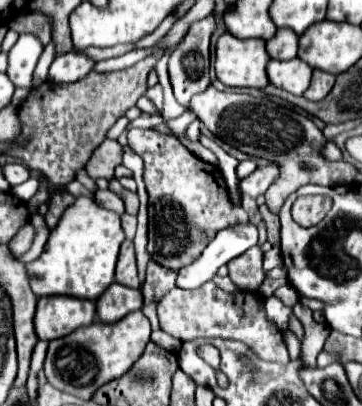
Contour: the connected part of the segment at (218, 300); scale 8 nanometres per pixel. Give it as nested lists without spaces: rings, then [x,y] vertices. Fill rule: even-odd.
[[[213,281],[193,291],[175,287],[157,303],[159,325],[165,333],[179,341],[189,341],[197,337],[235,339],[245,343],[263,361],[287,363],[287,347],[283,341],[283,333],[267,319],[263,306],[259,305],[264,303],[262,297],[259,293],[251,291],[225,293],[215,287]]]

